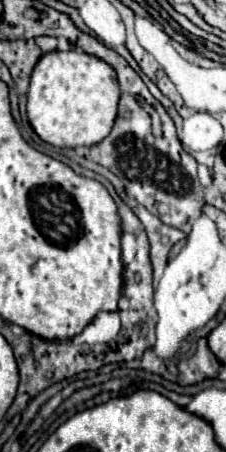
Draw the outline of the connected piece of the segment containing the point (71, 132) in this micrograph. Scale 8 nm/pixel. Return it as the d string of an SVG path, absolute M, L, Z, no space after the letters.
M81 50L49 52L35 64L27 92L27 118L39 138L57 148L95 146L105 140L117 118L119 82L115 70Z

